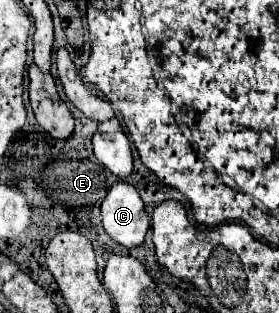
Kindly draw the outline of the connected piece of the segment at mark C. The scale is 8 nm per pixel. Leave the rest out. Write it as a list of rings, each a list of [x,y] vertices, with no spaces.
[[[117,182],[107,192],[101,204],[101,220],[111,240],[125,248],[141,246],[149,230],[149,216],[143,200],[127,182]]]

